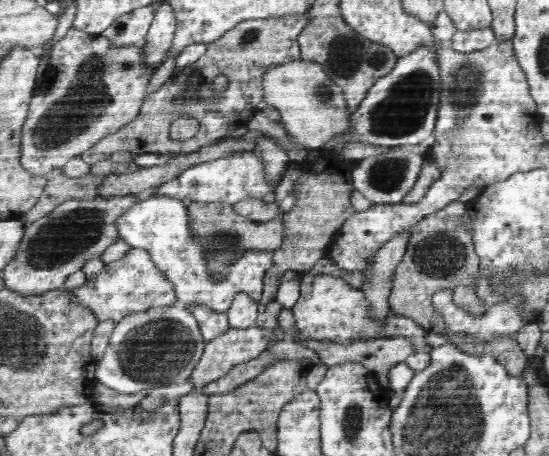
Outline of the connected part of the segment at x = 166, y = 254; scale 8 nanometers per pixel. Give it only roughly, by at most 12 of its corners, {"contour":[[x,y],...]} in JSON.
{"contour":[[153,195],[117,232],[143,248],[178,304],[259,303],[274,254],[249,251],[215,279],[189,229],[187,202]]}

